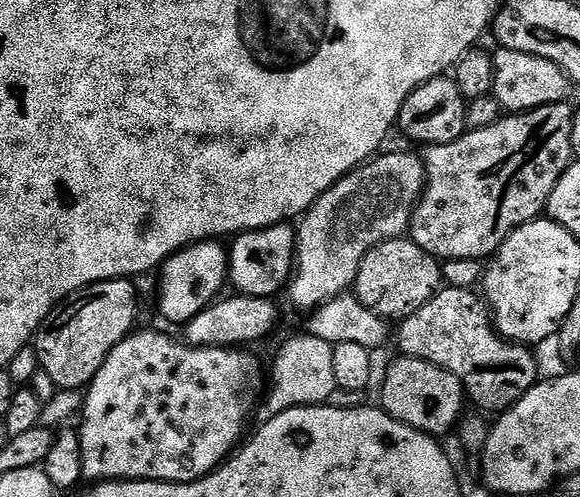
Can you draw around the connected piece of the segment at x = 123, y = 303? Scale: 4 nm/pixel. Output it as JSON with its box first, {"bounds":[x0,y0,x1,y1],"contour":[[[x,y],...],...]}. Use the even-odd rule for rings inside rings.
{"bounds":[32,278,138,392],"contour":[[[129,278],[93,283],[54,307],[38,328],[38,334],[32,340],[38,366],[63,392],[81,392],[89,387],[108,353],[135,330],[138,295],[130,283],[133,282]]]}

